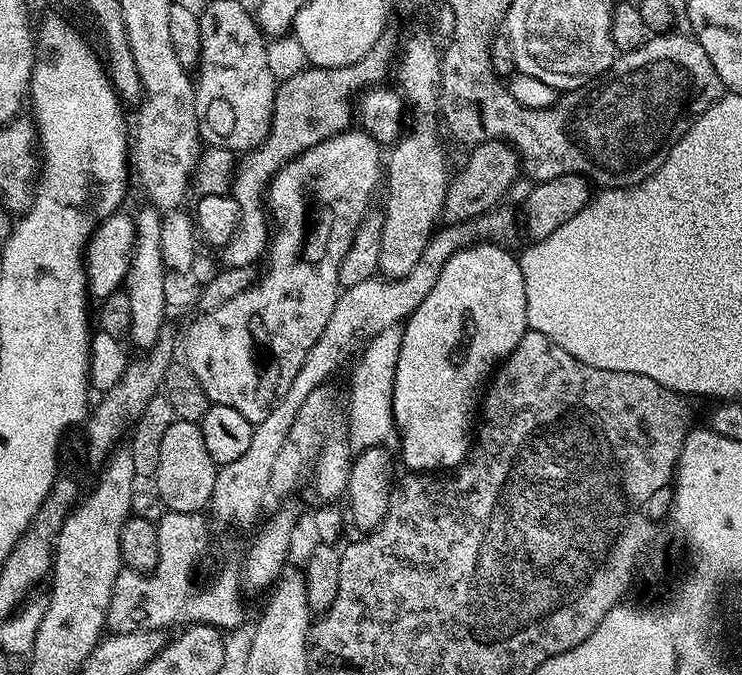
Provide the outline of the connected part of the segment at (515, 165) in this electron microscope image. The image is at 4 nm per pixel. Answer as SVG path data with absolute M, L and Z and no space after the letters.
M487 140L475 145L465 162L464 168L451 173L444 199L443 219L449 224L458 224L495 209L508 187L522 172L520 156L512 151L512 145L504 140Z

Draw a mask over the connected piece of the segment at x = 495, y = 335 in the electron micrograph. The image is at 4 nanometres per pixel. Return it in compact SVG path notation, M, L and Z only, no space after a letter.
M473 242L467 247L454 253L445 266L442 267L434 288L430 290L421 305L408 317L399 333L399 347L396 354L395 372L392 376L392 414L395 420L395 431L400 431L400 452L404 455L405 469L416 474L432 474L437 470L455 470L464 463L470 452L470 429L482 400L482 389L486 381L493 375L494 369L522 342L524 333L529 331L526 318L526 282L522 278L520 261L496 242Z

